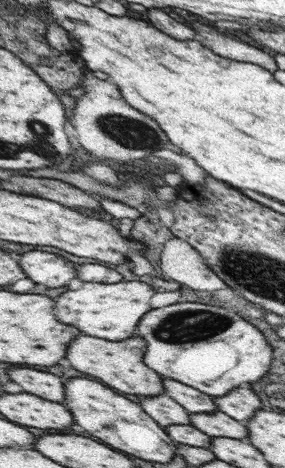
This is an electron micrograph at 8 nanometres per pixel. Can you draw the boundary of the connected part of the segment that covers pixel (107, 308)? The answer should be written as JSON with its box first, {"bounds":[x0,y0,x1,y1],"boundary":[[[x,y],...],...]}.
{"bounds":[56,279,157,340],"boundary":[[[139,279],[120,281],[118,284],[100,284],[100,282],[86,282],[80,290],[68,290],[56,298],[56,314],[64,318],[64,322],[72,326],[80,326],[80,332],[96,338],[108,340],[124,340],[134,336],[134,330],[142,316],[146,316],[152,306],[150,298],[157,289]]]}

